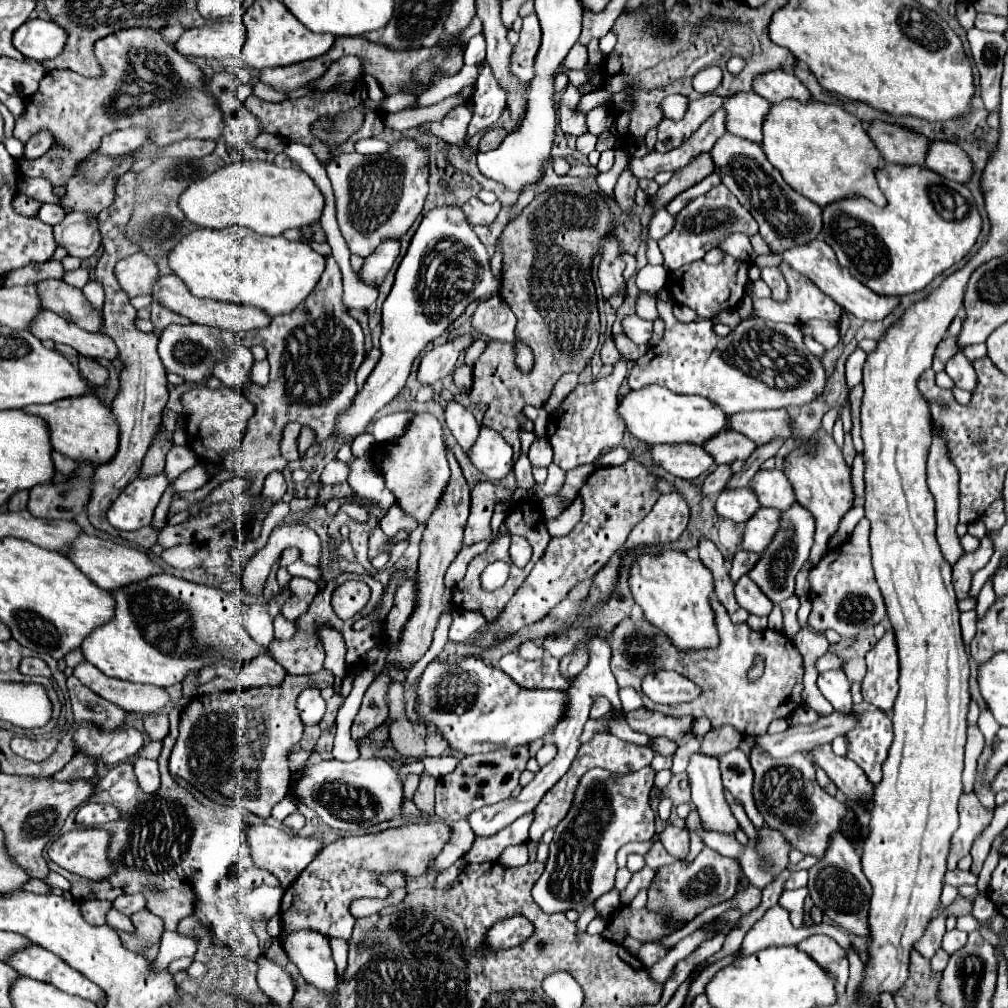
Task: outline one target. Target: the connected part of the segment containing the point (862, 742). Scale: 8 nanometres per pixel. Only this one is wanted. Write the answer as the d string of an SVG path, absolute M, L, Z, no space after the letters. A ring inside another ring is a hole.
M873 706L855 710L857 724L845 734L847 758L863 768L871 784L879 784L881 766L891 746L891 718Z

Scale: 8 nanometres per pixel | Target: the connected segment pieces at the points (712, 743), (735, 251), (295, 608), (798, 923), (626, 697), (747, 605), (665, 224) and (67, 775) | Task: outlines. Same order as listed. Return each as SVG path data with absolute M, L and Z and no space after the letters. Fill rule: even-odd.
M721 726L713 728L705 734L705 744L701 744L701 754L707 756L721 756L725 752L731 752L741 744L741 734L733 726Z
M731 234L731 236L727 236L721 244L719 244L719 248L723 250L723 252L727 252L727 254L731 254L731 256L735 256L735 258L751 258L751 260L755 260L755 252L753 252L753 248L751 248L751 244L749 244L749 238L745 236L745 234Z
M293 578L289 582L289 592L293 592L293 596L285 602L283 616L295 624L295 618L299 618L299 614L303 614L303 610L307 610L313 596L317 594L317 582L309 580L309 578Z
M799 888L799 890L793 890L793 892L783 892L785 894L785 900L781 900L783 908L789 910L791 914L791 924L795 928L803 928L805 926L805 920L803 920L803 900L807 896L807 888Z
M621 688L619 690L619 700L623 704L623 710L627 710L627 712L636 710L644 705L641 696L633 688Z
M743 576L735 584L735 598L739 606L757 616L769 616L769 612L773 610L773 602L759 590L759 586L749 576Z
M665 208L659 210L659 212L655 212L655 216L651 218L651 222L647 226L649 238L653 238L653 240L663 238L663 234L667 234L667 230L671 230L671 222L675 222L675 216L667 214Z
M75 756L63 770L59 770L57 774L53 774L53 780L59 782L71 782L71 780L87 780L95 774L95 764L87 762L87 758L79 758Z

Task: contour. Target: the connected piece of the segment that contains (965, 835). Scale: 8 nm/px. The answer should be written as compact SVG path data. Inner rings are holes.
M963 794L959 798L959 828L951 838L951 848L947 856L947 870L955 870L957 862L969 854L973 840L991 822L991 812L983 808L975 794Z

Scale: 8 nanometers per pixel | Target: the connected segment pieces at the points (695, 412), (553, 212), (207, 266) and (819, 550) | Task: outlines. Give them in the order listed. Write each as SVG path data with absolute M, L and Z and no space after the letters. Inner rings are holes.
M645 386L643 390L633 390L619 404L619 414L627 430L647 444L705 444L713 436L729 430L729 416L711 400L703 396L681 396L673 394L661 386Z
M581 184L573 186L559 186L545 190L533 198L533 202L521 212L517 220L505 226L501 234L501 250L503 250L503 284L501 284L501 298L509 304L513 314L517 316L515 336L531 346L535 352L535 366L529 374L521 374L515 368L515 352L513 344L491 340L487 350L473 366L473 386L469 392L471 402L483 402L487 406L483 426L499 432L515 450L515 458L519 456L519 428L533 432L533 422L523 414L525 406L541 408L555 382L567 374L575 372L581 374L587 360L593 356L599 344L599 310L597 310L597 294L591 280L591 262L593 256L599 252L599 242L615 232L615 216L609 208L607 196L599 190L589 190Z
M231 226L223 230L195 230L195 234L189 234L175 246L175 250L171 250L169 266L199 298L247 304L277 316L293 312L311 294L325 270L325 258L317 254L309 244L289 242L283 236L259 236L243 226Z
M829 434L817 436L819 450L815 454L803 454L803 450L795 450L785 460L785 474L793 482L793 490L797 494L797 502L811 512L815 518L815 544L811 548L811 562L817 564L823 554L827 554L827 542L837 532L839 522L855 504L853 492L853 476L851 468L845 464L841 448L833 442Z

